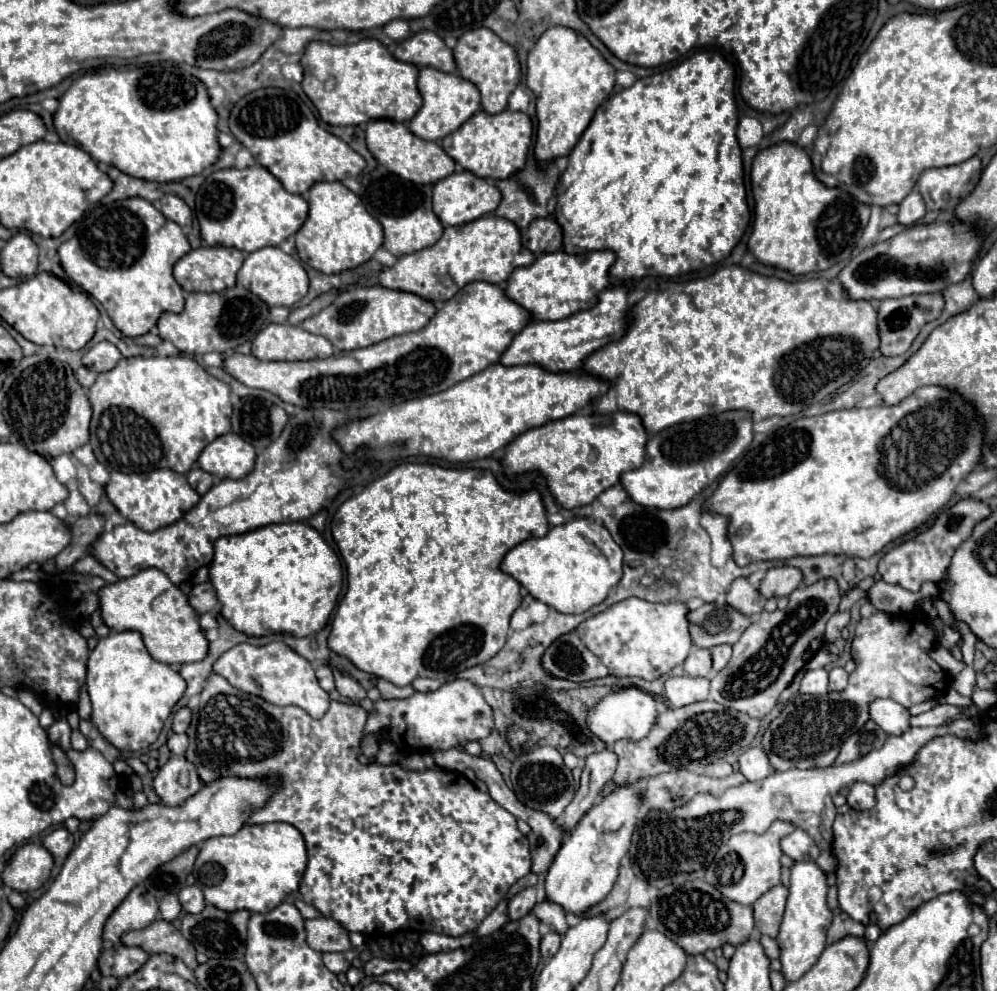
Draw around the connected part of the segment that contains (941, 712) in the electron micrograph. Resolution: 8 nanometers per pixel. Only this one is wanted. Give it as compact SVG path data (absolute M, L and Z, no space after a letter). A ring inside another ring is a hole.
M935 706L933 710L925 712L925 714L919 714L919 716L913 716L911 718L911 726L941 726L943 722L947 720L953 720L961 716L961 708L959 706Z

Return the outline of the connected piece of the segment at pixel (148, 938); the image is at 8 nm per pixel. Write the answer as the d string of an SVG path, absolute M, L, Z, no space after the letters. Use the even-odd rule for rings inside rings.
M155 920L151 926L143 928L143 930L133 930L123 934L121 942L125 946L139 946L149 954L171 954L181 958L191 970L195 970L199 966L197 958L195 958L195 948L193 944L183 938L183 934L165 920Z

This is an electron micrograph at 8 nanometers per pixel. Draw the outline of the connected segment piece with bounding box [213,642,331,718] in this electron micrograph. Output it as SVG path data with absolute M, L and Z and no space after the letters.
M269 642L267 646L253 646L253 644L235 646L233 650L227 650L213 664L213 672L227 678L235 688L259 696L271 704L299 706L311 718L321 718L331 704L329 694L319 686L315 678L313 664L303 656L299 656L295 650L291 650L285 642Z

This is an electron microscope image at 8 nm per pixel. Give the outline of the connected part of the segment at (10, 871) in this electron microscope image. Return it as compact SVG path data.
M23 844L5 866L1 880L17 892L33 892L51 878L53 856L41 844Z

